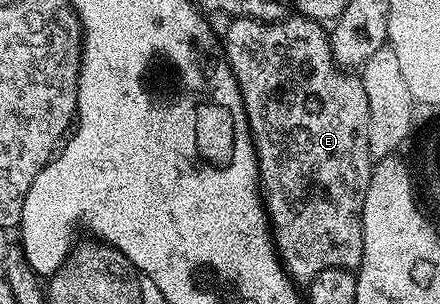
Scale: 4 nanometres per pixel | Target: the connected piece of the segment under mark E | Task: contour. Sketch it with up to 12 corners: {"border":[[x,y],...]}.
{"border":[[313,18],[224,34],[278,256],[362,263],[368,97]]}

